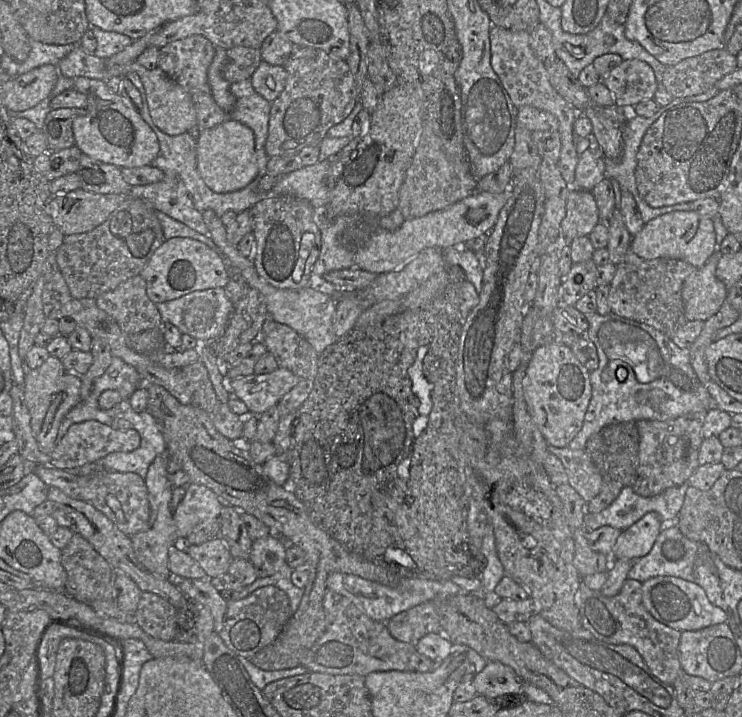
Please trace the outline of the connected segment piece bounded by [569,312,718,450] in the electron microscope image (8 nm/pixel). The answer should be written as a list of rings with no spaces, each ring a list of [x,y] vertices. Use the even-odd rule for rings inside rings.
[[[593,312],[585,314],[585,317],[589,325],[585,337],[596,346],[599,365],[590,372],[591,399],[582,428],[570,442],[570,448],[585,450],[587,441],[593,434],[615,423],[640,420],[667,421],[689,412],[707,412],[718,408],[691,365],[690,349],[679,347],[666,334],[650,325],[621,317],[613,312],[606,315]]]

